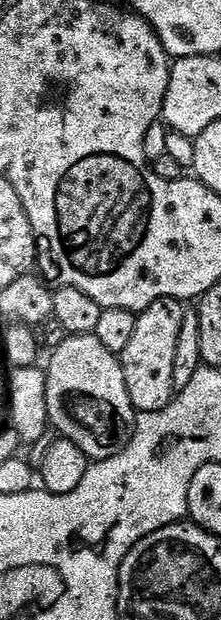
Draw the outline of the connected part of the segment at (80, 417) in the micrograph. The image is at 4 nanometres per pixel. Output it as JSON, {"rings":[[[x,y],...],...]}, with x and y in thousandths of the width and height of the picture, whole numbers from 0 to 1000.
{"rings":[[[425,539],[317,540],[281,548],[204,598],[213,666],[235,694],[271,706],[357,718],[412,744],[520,737],[593,711],[629,668],[593,653],[548,581],[466,563]]]}

